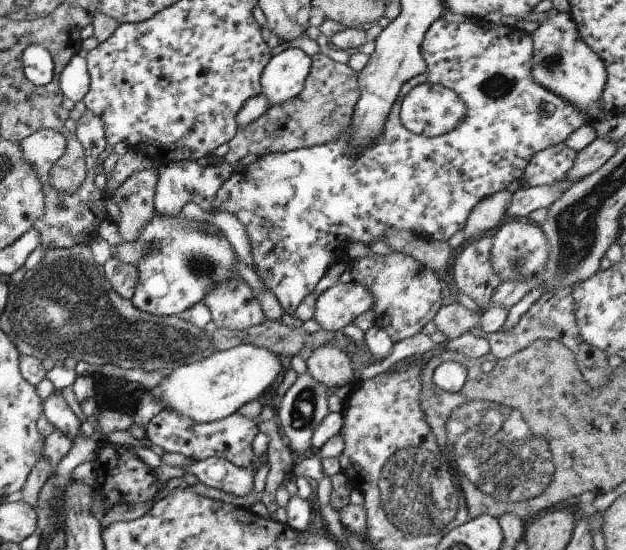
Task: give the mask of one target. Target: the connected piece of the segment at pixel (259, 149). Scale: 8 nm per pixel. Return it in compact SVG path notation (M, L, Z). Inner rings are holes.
M324 51L312 55L310 72L306 76L299 94L290 100L269 106L253 121L245 125L238 125L234 136L227 142L228 151L223 156L222 162L232 166L233 170L236 171L239 169L239 160L242 160L248 154L254 154L258 158L268 153L285 153L286 151L309 149L310 147L333 143L349 128L351 114L358 97L357 72L354 69L351 69L346 63L337 63L331 60Z

